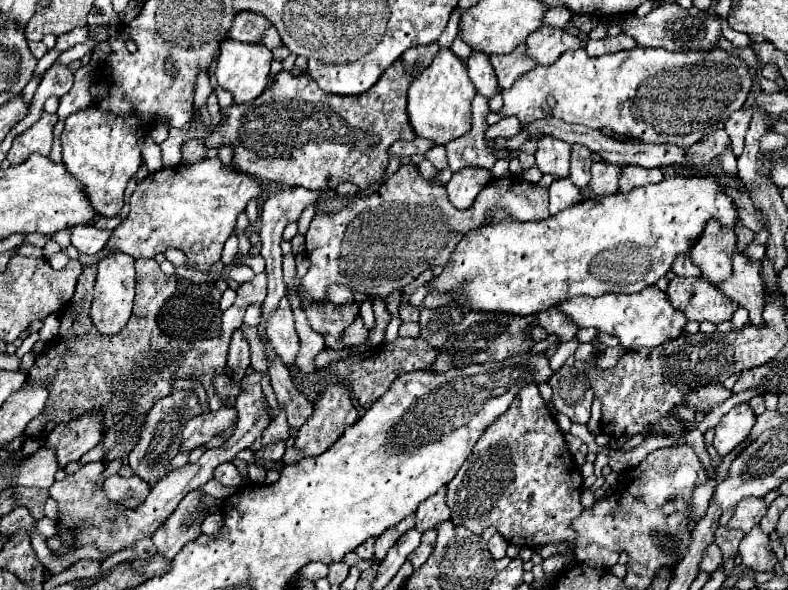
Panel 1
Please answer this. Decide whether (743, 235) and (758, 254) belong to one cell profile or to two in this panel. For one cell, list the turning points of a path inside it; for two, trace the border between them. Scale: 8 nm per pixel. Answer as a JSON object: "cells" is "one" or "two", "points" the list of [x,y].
{"cells":"two","points":[[742,253],[748,247],[748,244],[754,239],[755,233]]}

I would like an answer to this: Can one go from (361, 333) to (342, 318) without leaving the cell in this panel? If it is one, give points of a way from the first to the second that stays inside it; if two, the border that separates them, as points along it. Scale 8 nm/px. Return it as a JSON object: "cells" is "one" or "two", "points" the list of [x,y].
{"cells":"two","points":[[346,348],[345,345],[343,345],[343,342],[341,341],[342,334],[345,331],[347,331],[347,329],[358,319]]}

